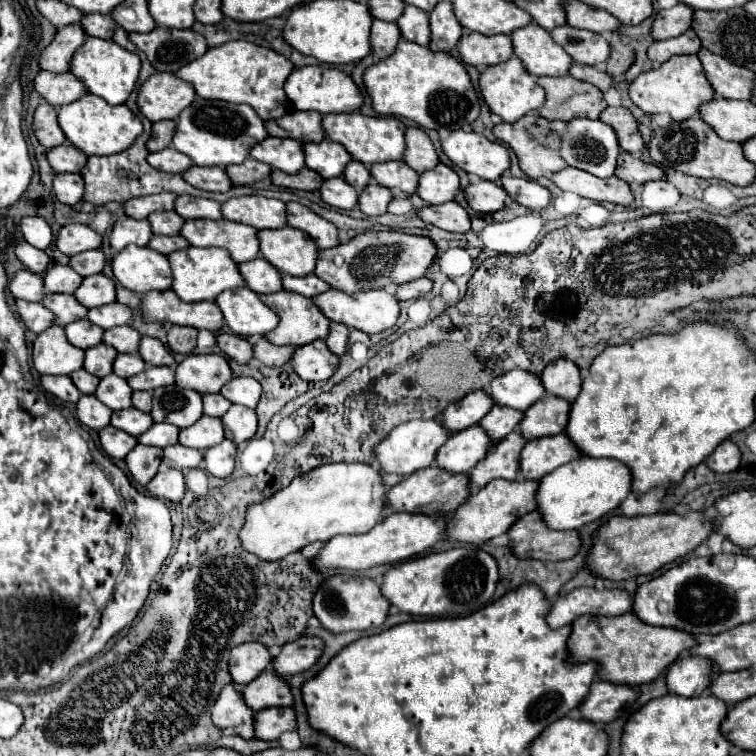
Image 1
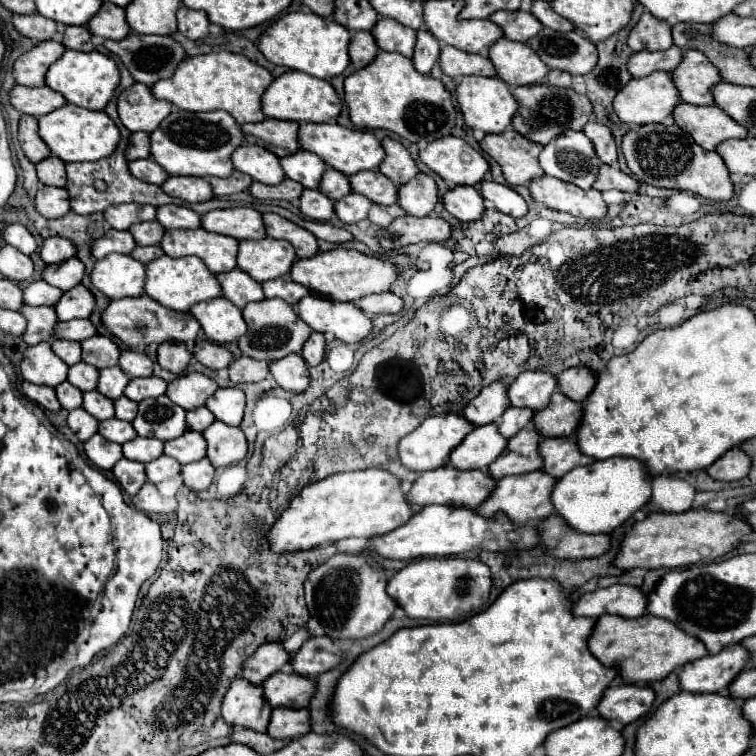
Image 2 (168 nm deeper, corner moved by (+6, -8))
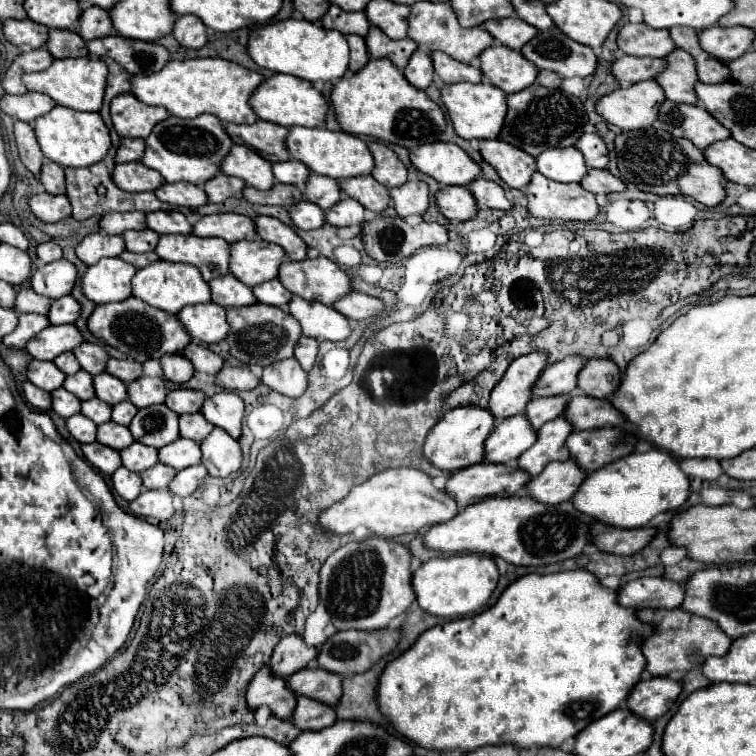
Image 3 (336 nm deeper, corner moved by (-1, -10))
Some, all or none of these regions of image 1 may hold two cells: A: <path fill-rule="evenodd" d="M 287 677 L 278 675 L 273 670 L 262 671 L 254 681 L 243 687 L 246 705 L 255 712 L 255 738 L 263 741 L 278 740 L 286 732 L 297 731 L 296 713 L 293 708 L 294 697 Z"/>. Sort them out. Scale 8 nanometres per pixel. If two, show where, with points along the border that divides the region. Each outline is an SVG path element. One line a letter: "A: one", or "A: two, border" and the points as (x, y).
A: two, border (292, 706), (267, 706), (255, 712)

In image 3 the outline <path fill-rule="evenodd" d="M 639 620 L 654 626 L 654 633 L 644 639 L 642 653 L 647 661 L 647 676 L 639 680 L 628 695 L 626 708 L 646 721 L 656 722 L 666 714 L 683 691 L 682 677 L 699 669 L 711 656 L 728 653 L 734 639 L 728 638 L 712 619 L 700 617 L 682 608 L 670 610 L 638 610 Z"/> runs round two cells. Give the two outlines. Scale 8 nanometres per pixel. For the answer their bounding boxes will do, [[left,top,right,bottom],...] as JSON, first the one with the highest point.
[[638,608,734,679],[625,675,682,722]]

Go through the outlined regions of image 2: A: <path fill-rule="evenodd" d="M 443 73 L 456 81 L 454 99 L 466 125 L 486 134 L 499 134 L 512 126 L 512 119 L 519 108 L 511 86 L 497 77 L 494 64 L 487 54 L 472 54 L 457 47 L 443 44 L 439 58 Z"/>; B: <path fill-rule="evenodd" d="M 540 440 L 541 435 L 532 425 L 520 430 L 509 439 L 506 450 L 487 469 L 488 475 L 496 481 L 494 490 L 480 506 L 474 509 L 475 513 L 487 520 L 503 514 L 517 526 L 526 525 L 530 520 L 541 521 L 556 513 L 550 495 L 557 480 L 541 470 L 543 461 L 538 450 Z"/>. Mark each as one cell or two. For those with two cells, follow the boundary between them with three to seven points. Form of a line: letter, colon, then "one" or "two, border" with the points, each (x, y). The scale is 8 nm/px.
A: two, border (496, 76), (472, 74), (465, 75), (456, 81)
B: two, border (540, 470), (536, 469), (521, 474), (510, 474), (496, 481)

